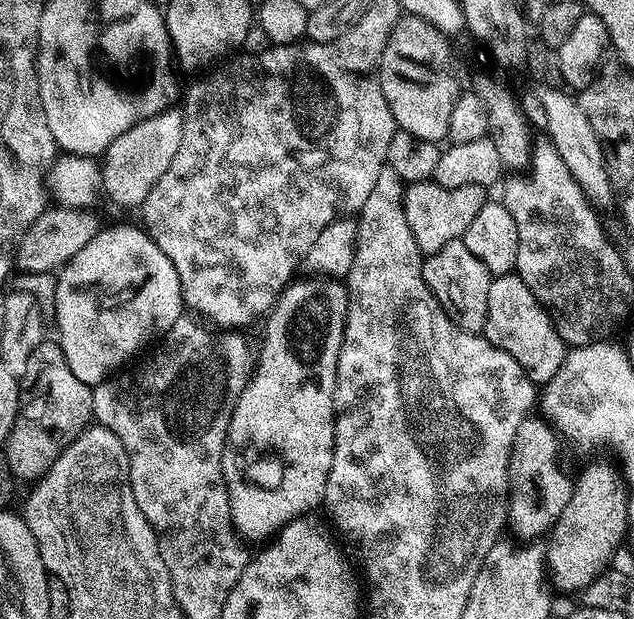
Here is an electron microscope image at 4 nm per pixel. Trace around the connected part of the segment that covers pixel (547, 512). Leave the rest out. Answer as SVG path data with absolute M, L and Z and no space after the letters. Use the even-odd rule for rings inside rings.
M531 415L526 417L516 427L516 439L512 439L512 455L510 456L510 504L508 506L508 529L519 537L519 542L530 543L541 535L549 534L553 529L556 519L560 519L560 511L568 507L568 499L572 499L574 481L572 477L562 470L558 462L558 444L560 438L554 431L554 426L541 416Z

